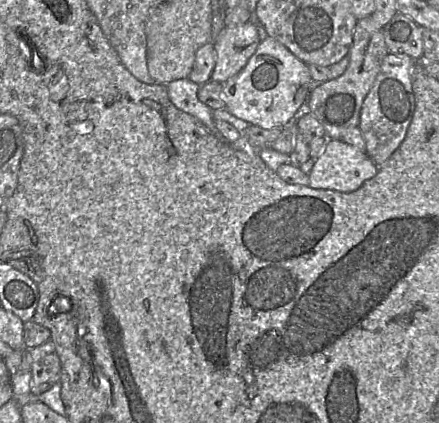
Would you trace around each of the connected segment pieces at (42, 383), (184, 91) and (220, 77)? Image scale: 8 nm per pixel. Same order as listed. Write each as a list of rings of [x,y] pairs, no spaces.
[[[52,341],[29,351],[31,358],[31,388],[32,395],[42,394],[51,389],[56,383],[60,383],[61,364]]]
[[[189,78],[166,84],[168,96],[178,109],[197,118],[214,135],[221,136],[215,128],[213,110],[199,100],[199,87]]]
[[[250,22],[233,28],[225,28],[213,43],[216,54],[216,64],[211,76],[211,81],[224,84],[236,76],[247,65],[260,43],[258,30],[256,26]]]

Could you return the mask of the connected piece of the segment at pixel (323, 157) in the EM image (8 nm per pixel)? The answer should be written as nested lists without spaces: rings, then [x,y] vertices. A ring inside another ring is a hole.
[[[327,140],[323,152],[313,160],[308,186],[352,192],[377,172],[378,166],[365,151],[342,140]]]

